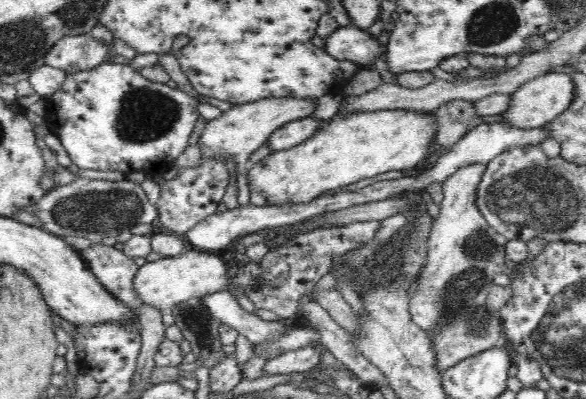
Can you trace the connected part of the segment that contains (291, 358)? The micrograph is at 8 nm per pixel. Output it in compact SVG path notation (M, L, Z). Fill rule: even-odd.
M312 345L305 348L290 350L273 359L267 359L263 368L265 375L291 374L291 372L311 371L316 364L321 363L321 351L314 349Z

